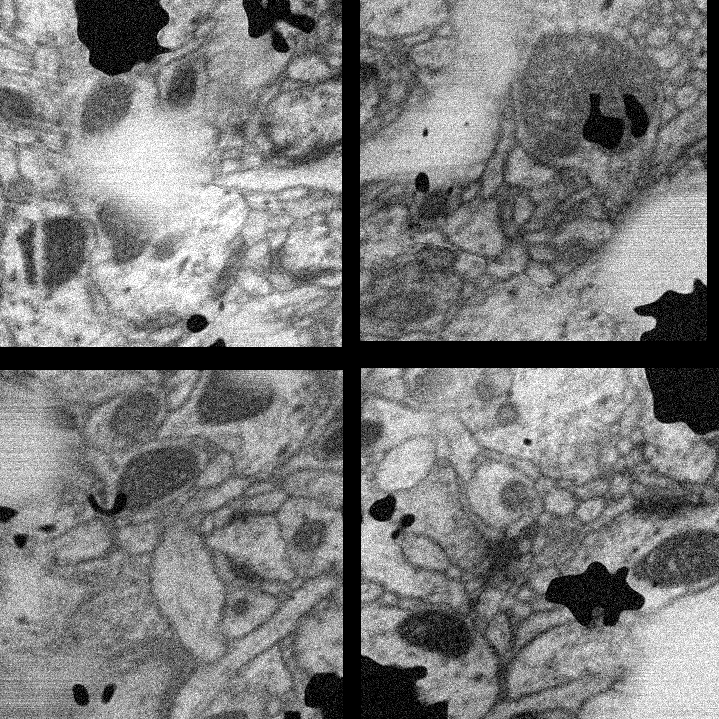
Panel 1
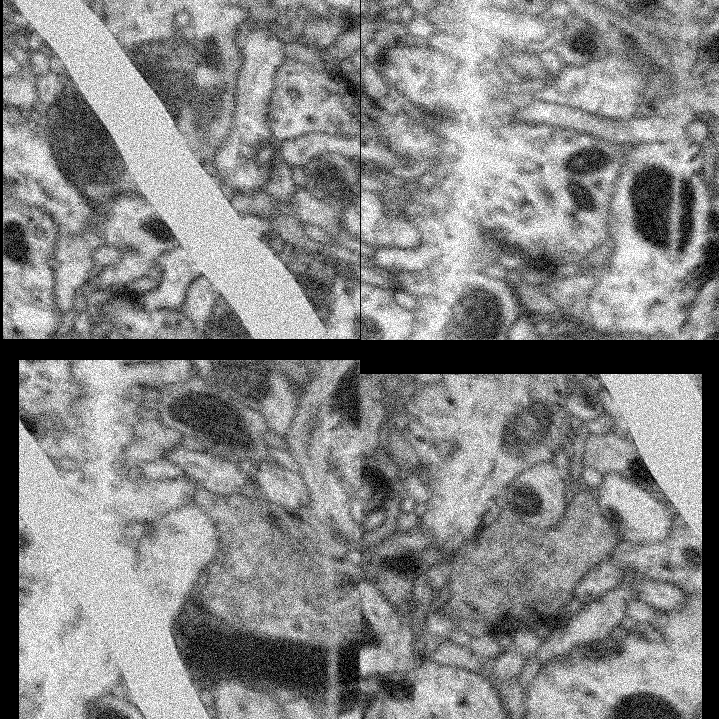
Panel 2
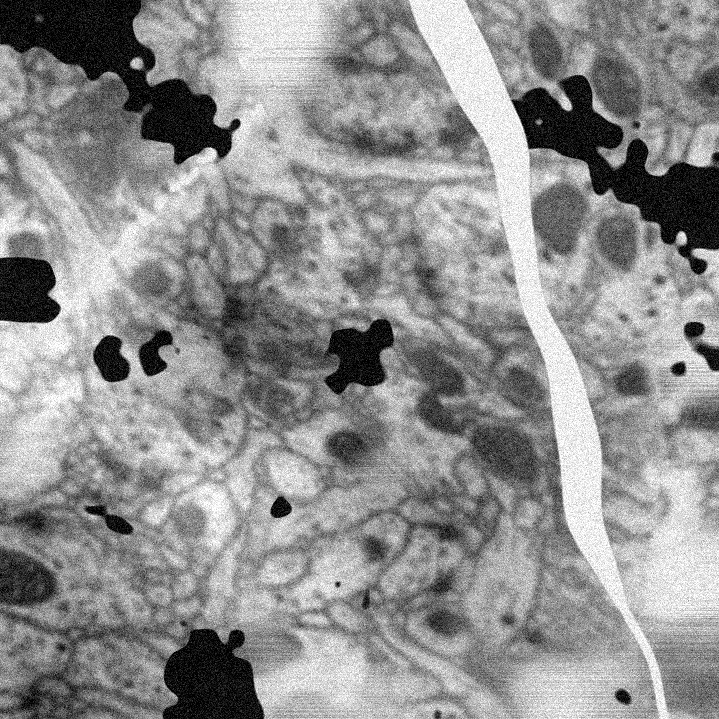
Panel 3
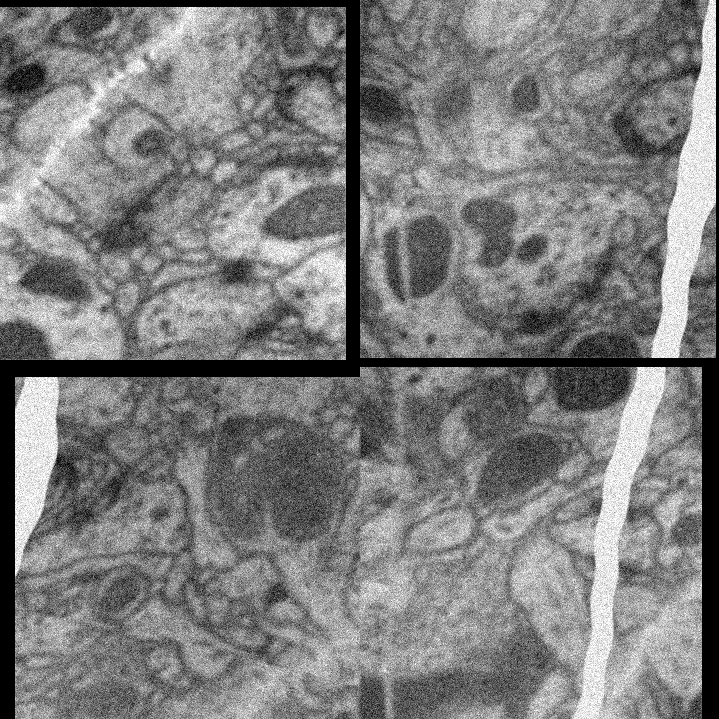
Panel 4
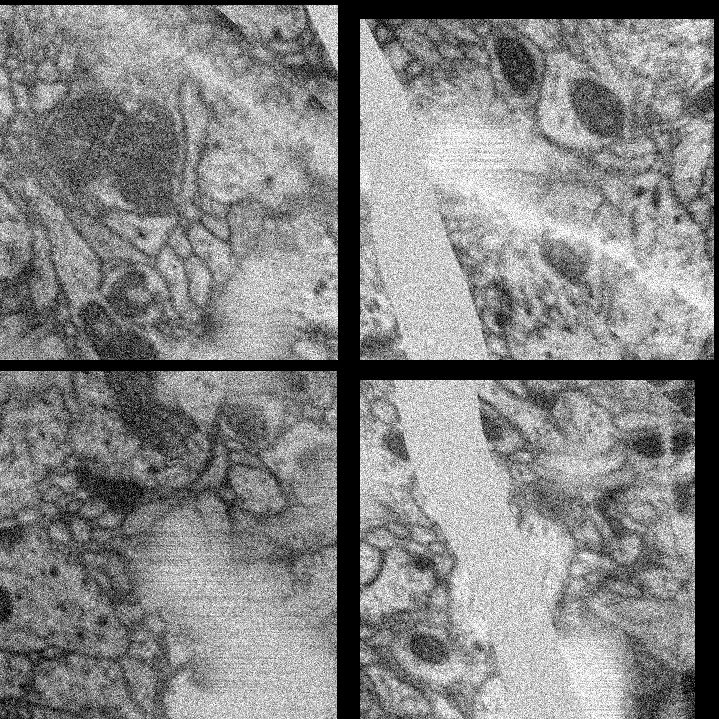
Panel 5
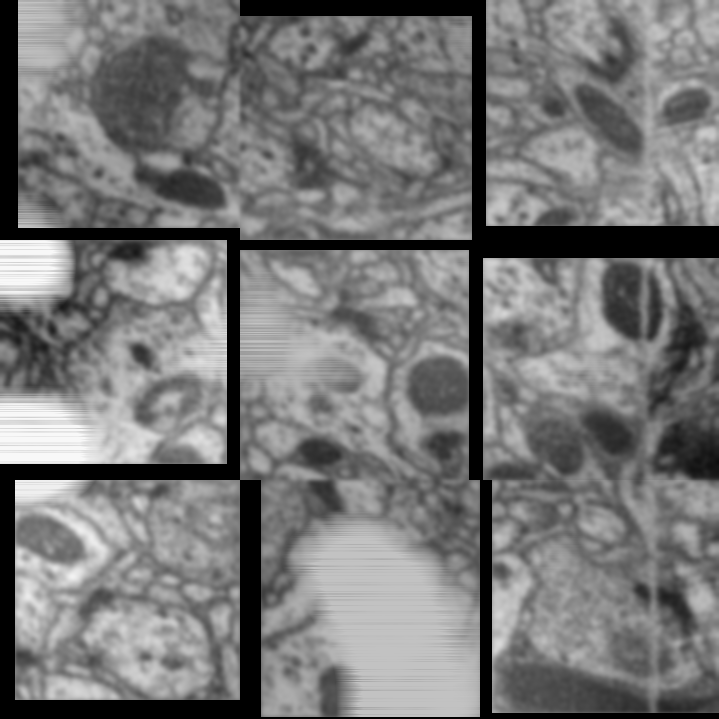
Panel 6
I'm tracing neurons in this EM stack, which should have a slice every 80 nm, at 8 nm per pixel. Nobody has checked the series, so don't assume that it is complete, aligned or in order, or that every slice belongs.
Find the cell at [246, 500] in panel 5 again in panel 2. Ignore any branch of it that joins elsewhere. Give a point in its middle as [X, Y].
[635, 515]

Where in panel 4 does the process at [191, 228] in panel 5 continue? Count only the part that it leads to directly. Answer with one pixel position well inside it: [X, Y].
[168, 623]

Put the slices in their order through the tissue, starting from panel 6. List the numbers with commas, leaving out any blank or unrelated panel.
6, 2, 4, 1, 3, 5

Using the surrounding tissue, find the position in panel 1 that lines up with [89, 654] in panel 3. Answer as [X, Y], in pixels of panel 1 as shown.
[611, 635]

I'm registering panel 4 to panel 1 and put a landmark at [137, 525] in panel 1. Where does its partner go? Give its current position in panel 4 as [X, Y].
[497, 515]

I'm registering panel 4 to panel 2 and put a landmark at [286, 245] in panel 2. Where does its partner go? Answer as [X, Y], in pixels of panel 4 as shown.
[127, 655]

